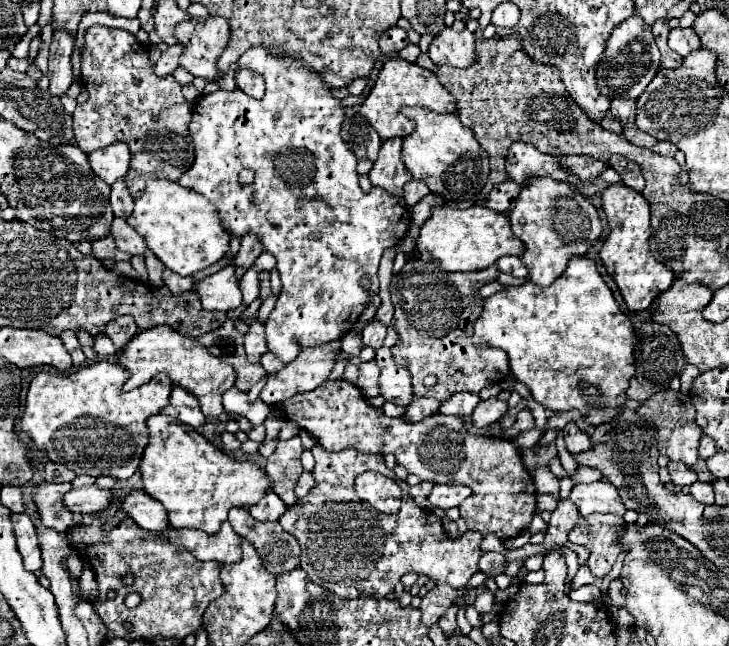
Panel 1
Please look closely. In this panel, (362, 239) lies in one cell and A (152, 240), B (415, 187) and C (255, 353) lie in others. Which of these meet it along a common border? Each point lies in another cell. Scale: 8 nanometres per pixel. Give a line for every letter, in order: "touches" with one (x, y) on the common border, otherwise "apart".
A: touches (210, 201)
B: touches (403, 202)
C: touches (265, 336)

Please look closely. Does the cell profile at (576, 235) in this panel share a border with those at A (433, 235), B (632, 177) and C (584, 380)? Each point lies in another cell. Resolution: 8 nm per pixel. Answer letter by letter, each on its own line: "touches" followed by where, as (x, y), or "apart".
A: touches (515, 235)
B: apart
C: touches (559, 275)

